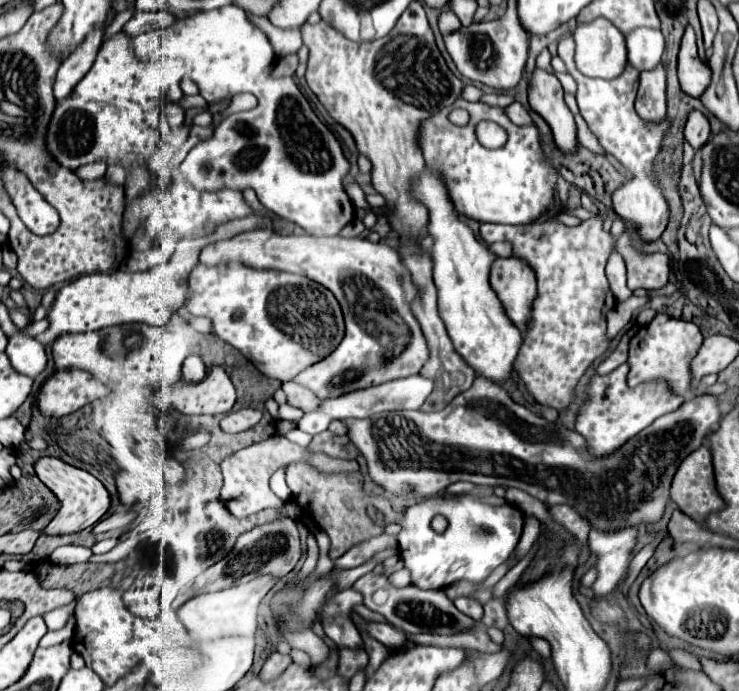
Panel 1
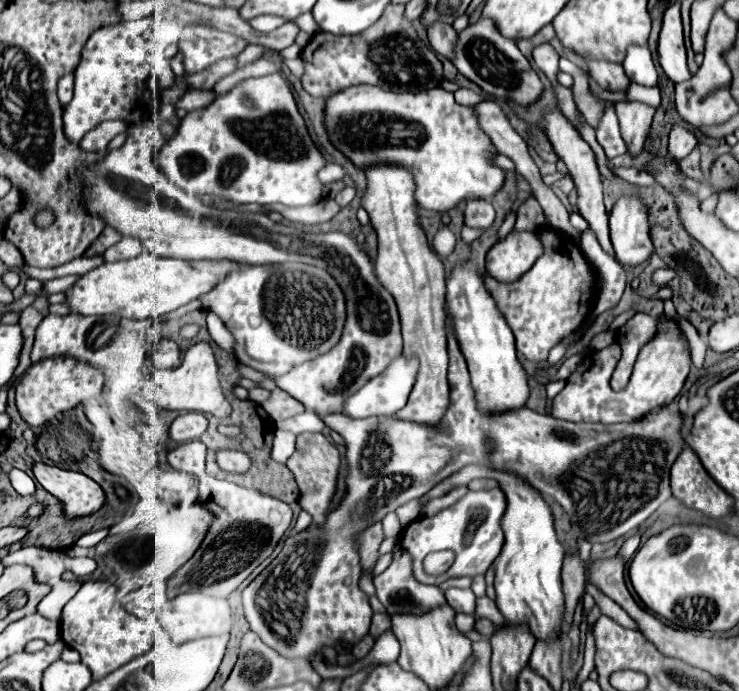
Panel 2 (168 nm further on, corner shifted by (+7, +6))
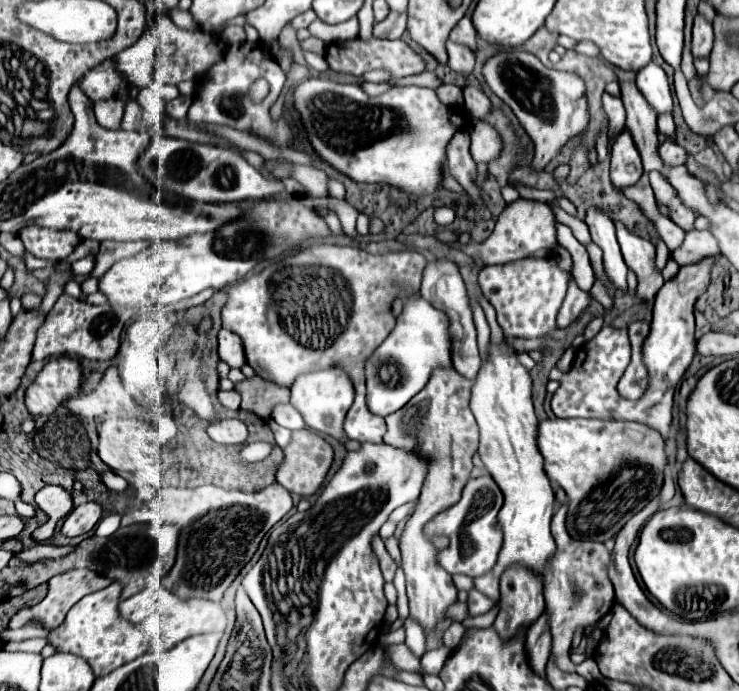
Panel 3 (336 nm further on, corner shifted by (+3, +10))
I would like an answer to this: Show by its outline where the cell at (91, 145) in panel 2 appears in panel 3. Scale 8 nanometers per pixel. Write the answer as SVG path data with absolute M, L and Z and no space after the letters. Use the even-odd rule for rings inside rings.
M112 97L112 101L96 101L94 113L100 125L106 129L120 129L122 115L124 115L124 101L118 97Z

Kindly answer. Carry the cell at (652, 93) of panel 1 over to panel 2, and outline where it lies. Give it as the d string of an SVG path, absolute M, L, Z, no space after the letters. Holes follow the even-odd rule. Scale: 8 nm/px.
M618 101L616 103L616 115L620 119L622 137L628 145L630 155L638 155L642 151L642 145L648 137L654 111L650 105L644 105L640 101Z

